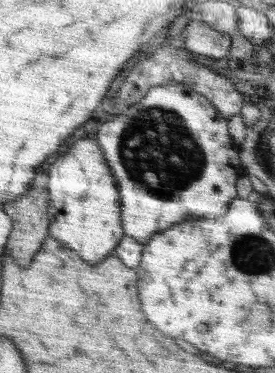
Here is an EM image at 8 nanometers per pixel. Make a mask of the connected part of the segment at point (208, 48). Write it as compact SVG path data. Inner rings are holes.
M202 21L187 23L180 39L188 51L217 59L225 57L232 45L228 33L217 31Z

